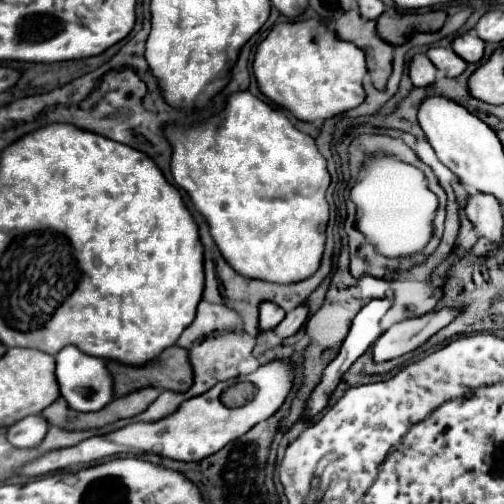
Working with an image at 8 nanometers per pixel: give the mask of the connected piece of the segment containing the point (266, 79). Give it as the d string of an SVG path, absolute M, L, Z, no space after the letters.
M319 19L275 25L255 51L253 73L259 89L301 121L325 121L365 101L365 53L357 49L357 45L341 41L337 33Z

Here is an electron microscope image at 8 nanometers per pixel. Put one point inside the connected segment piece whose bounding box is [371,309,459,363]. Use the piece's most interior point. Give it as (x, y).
(401, 338)

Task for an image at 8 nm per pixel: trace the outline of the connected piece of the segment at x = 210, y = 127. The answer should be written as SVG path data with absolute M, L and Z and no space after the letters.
M249 91L227 95L225 109L201 125L165 125L165 135L173 145L173 179L189 193L197 211L207 219L213 241L239 275L273 283L295 283L317 271L325 249L325 227L329 221L325 191L331 177L313 137L301 133L281 109Z

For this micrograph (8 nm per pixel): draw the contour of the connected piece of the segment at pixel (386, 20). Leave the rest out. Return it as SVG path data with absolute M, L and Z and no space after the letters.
M391 7L377 19L377 33L383 41L401 45L413 33L439 31L445 23L445 17L447 13L441 9L429 13L399 13L395 7Z

